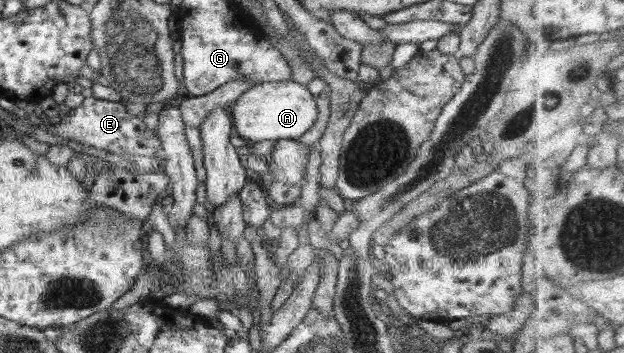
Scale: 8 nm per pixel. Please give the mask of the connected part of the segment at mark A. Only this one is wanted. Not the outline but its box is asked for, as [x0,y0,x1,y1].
[230,80,317,141]

